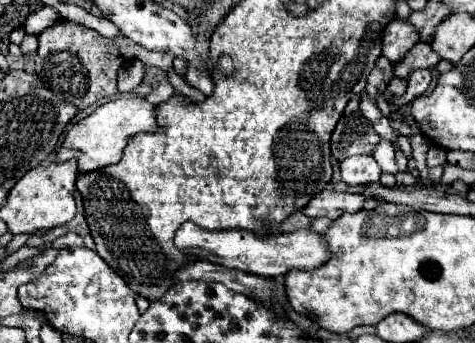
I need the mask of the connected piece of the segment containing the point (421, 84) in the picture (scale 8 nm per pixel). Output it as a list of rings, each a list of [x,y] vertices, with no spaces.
[[[415,69],[415,71],[409,75],[409,87],[407,87],[407,93],[401,95],[401,97],[391,97],[391,105],[397,107],[397,109],[409,105],[415,97],[423,95],[423,93],[429,89],[431,81],[433,81],[433,75],[431,75],[429,69]]]

